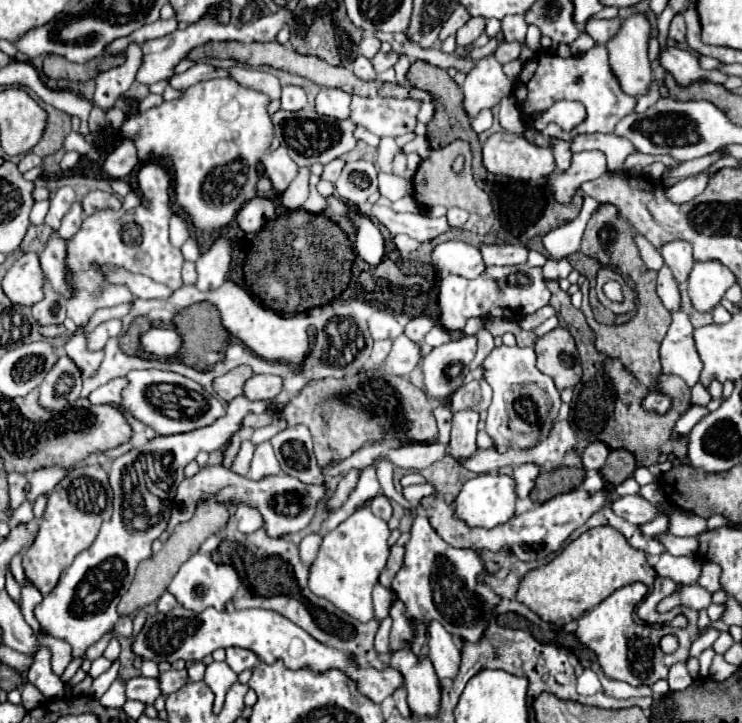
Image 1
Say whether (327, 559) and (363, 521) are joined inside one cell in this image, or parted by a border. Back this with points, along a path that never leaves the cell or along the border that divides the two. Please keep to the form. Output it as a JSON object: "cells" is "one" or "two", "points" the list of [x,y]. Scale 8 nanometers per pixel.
{"cells":"one","points":[[345,569]]}

